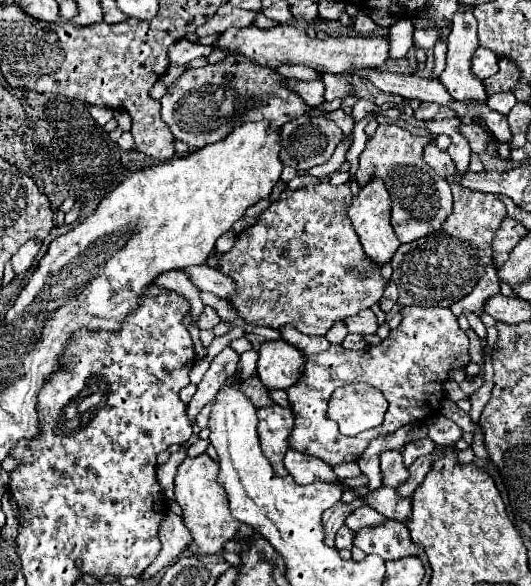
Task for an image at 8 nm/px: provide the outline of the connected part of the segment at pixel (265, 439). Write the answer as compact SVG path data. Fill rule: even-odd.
M267 406L257 410L259 418L259 442L263 448L263 454L269 458L275 474L287 476L285 466L283 466L283 456L289 448L287 436L293 430L293 412L291 408L283 406Z

